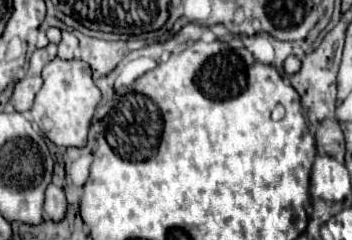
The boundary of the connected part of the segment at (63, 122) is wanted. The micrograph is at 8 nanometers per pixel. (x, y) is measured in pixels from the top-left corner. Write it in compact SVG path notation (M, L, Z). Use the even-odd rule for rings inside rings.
M54 58L42 72L44 84L36 94L30 110L32 122L56 146L86 146L92 114L100 102L100 90L92 80L92 70L84 60Z

